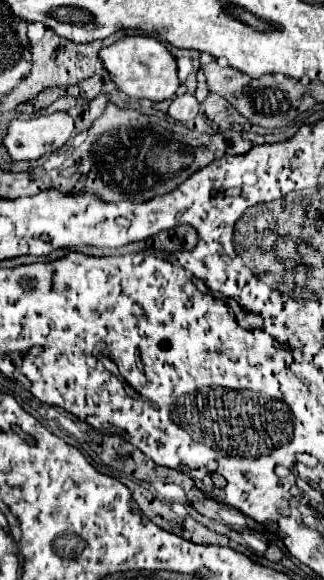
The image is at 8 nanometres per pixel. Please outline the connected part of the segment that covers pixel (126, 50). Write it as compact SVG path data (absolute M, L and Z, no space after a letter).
M123 36L115 44L101 48L99 58L109 72L111 80L117 84L121 92L133 98L147 98L153 102L161 102L165 98L171 98L179 88L177 78L177 64L175 58L169 54L169 50L153 36Z

